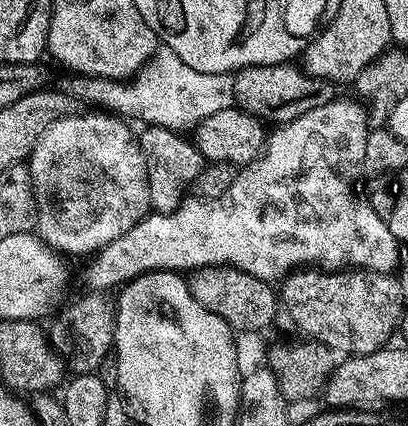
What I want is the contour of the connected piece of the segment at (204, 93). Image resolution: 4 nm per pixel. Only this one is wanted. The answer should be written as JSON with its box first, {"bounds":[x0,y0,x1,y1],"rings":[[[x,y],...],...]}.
{"bounds":[51,46,235,133],"rings":[[[160,46],[153,59],[136,76],[123,82],[109,78],[93,78],[88,75],[60,74],[51,89],[74,99],[75,102],[95,105],[97,109],[116,114],[132,121],[137,119],[148,126],[169,128],[185,133],[194,130],[207,117],[221,109],[234,106],[235,78],[230,73],[205,74],[193,69],[177,57],[168,47]]]}

